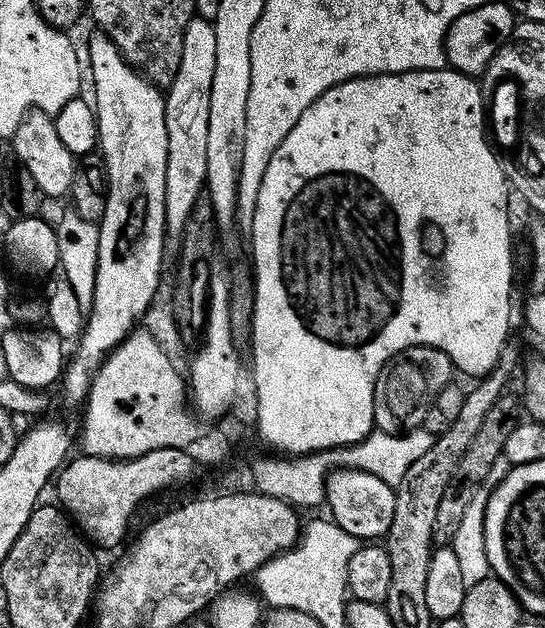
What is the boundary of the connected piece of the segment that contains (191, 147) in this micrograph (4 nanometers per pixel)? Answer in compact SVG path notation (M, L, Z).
M198 16L191 18L182 40L180 67L177 68L173 84L167 87L164 95L166 139L169 140L165 170L165 230L166 235L170 239L173 237L173 240L180 239L195 198L206 185L206 137L209 132L210 87L213 84L216 57L217 38L214 23Z

